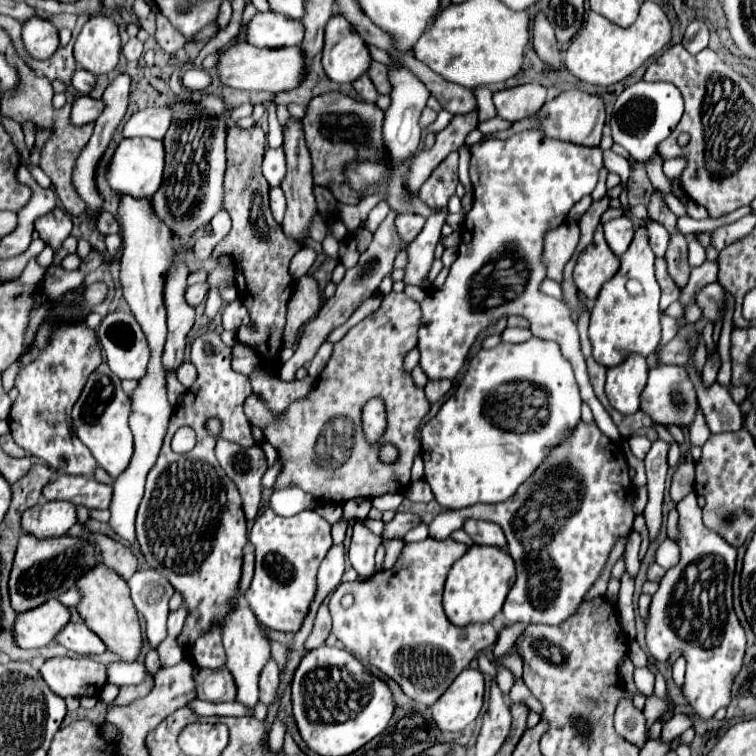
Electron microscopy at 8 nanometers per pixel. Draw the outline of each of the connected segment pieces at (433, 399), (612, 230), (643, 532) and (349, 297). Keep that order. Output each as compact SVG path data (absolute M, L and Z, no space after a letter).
M427 382L427 386L425 386L427 402L429 402L431 406L437 404L449 390L451 390L451 382Z
M613 218L603 224L605 240L615 256L621 256L633 240L633 224L629 218Z
M642 514L635 517L633 530L639 532L642 538L639 551L639 560L642 563L650 542L646 522Z
M389 212L389 214L387 214L387 218L385 218L385 220L381 222L381 226L375 230L375 236L373 236L371 246L361 254L357 266L353 266L353 268L349 268L349 270L345 272L343 280L337 284L335 294L333 294L329 300L325 300L323 306L321 306L321 310L317 312L317 316L311 318L311 320L303 326L299 338L297 338L295 354L291 356L291 360L287 360L285 364L281 364L281 368L279 368L279 376L281 376L283 380L293 380L295 370L301 368L305 362L309 362L309 360L315 356L315 352L317 352L319 346L327 340L327 336L329 336L337 326L345 324L345 322L349 320L349 316L359 308L359 304L365 302L367 298L371 298L371 296L375 294L377 286L381 284L381 280L391 272L393 260L395 260L395 252L397 252L401 246L405 246L405 244L399 240L397 232L393 232L393 220L395 220L395 216L397 216L395 212Z

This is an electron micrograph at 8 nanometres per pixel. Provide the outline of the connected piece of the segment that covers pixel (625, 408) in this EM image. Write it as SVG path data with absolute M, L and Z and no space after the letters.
M629 356L623 364L607 370L605 394L621 414L635 414L641 406L641 392L647 384L647 364L643 356Z

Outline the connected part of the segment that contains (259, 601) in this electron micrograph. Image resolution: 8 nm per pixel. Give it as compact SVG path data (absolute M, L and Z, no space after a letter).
M271 508L255 520L251 534L255 546L255 576L245 598L259 624L279 630L297 632L307 618L317 592L317 570L331 548L331 524L315 510L303 510L291 518L283 518Z

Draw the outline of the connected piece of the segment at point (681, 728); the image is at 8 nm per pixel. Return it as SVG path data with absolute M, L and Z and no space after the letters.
M675 712L675 716L663 726L661 738L663 740L675 740L679 734L683 734L687 728L693 726L693 714L687 712Z

